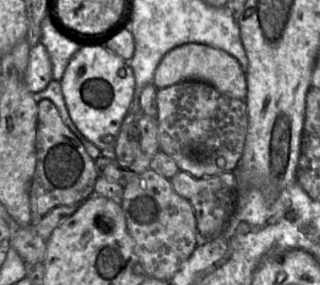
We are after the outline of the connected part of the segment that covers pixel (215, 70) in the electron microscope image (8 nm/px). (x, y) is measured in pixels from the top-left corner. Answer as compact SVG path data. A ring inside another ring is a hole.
M188 43L170 50L157 66L153 84L161 89L187 80L204 81L219 92L238 100L245 101L247 96L246 73L238 60L223 50L207 45Z

